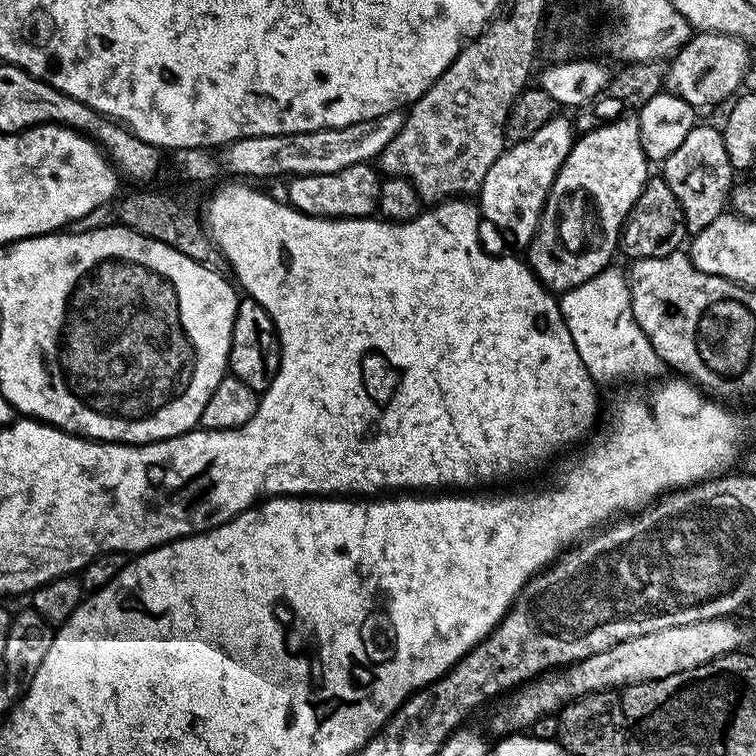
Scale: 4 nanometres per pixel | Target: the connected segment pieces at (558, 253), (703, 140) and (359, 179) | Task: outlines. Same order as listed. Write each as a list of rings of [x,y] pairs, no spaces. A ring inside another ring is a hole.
[[[631,115],[621,116],[609,124],[600,125],[592,132],[585,132],[573,143],[566,162],[562,162],[554,178],[554,186],[550,186],[540,224],[536,227],[536,236],[526,249],[528,267],[549,292],[569,292],[574,286],[582,286],[582,282],[594,278],[613,263],[612,255],[617,255],[624,219],[650,178],[648,167],[650,161],[642,150],[638,122]]]
[[[697,123],[686,134],[686,139],[678,145],[678,150],[662,162],[664,181],[674,190],[678,206],[682,206],[684,226],[689,233],[695,234],[706,230],[714,218],[725,215],[729,207],[729,195],[734,187],[734,169],[730,158],[726,158],[726,142],[723,131],[712,124]]]
[[[371,163],[346,166],[346,170],[338,170],[338,174],[294,176],[287,181],[286,200],[308,216],[322,216],[330,220],[368,218],[378,209],[381,179],[381,173]]]

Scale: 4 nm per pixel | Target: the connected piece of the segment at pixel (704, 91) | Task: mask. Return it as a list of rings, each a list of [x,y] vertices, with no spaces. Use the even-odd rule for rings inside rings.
[[[696,32],[667,61],[664,88],[682,98],[682,102],[690,102],[690,106],[697,110],[718,104],[724,99],[727,101],[741,91],[743,76],[754,60],[748,51],[749,45],[736,36]]]

